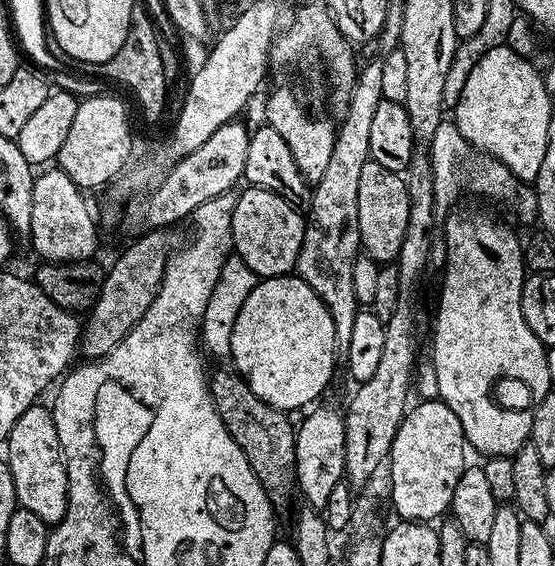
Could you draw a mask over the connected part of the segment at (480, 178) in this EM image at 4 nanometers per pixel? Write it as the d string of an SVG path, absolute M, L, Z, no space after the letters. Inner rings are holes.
M445 118L437 129L434 130L433 138L429 141L427 150L433 170L434 182L434 220L436 225L446 223L448 214L458 205L457 201L461 192L467 190L481 194L491 200L503 200L515 202L516 216L525 224L538 221L539 200L532 187L522 183L497 157L478 150L464 138L454 119Z

